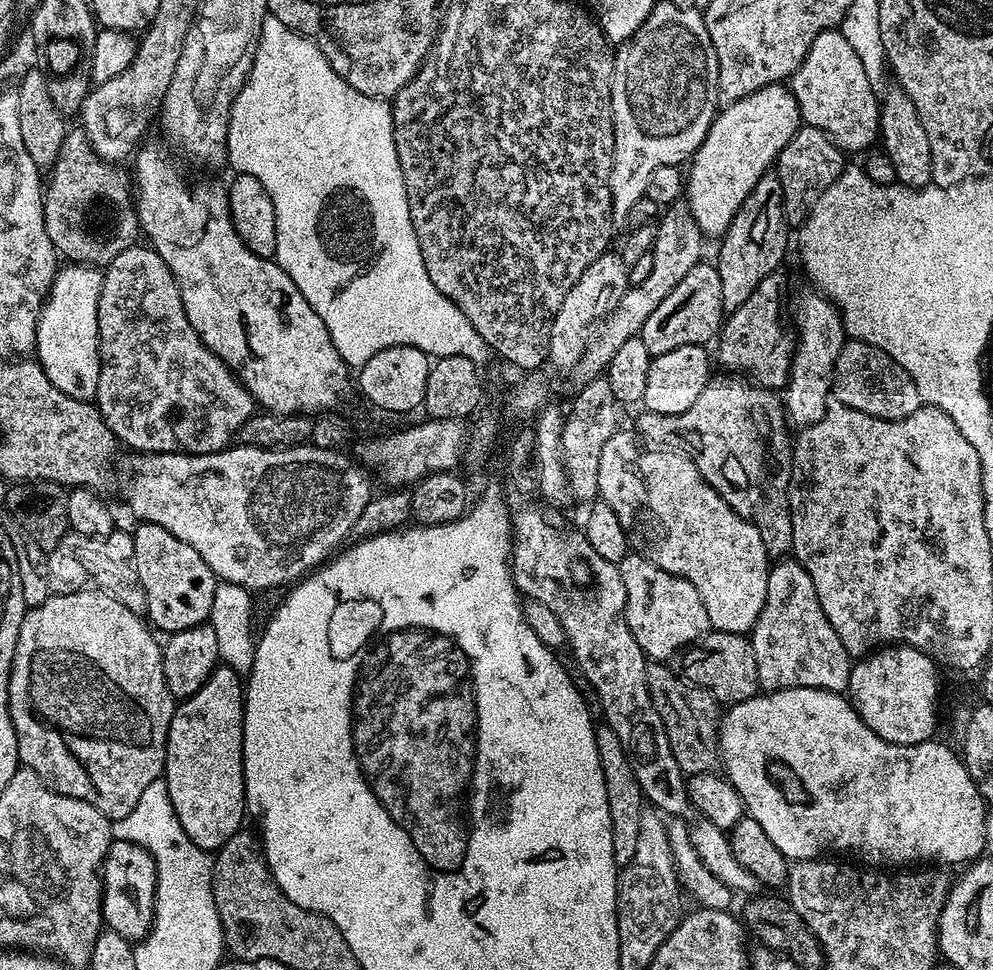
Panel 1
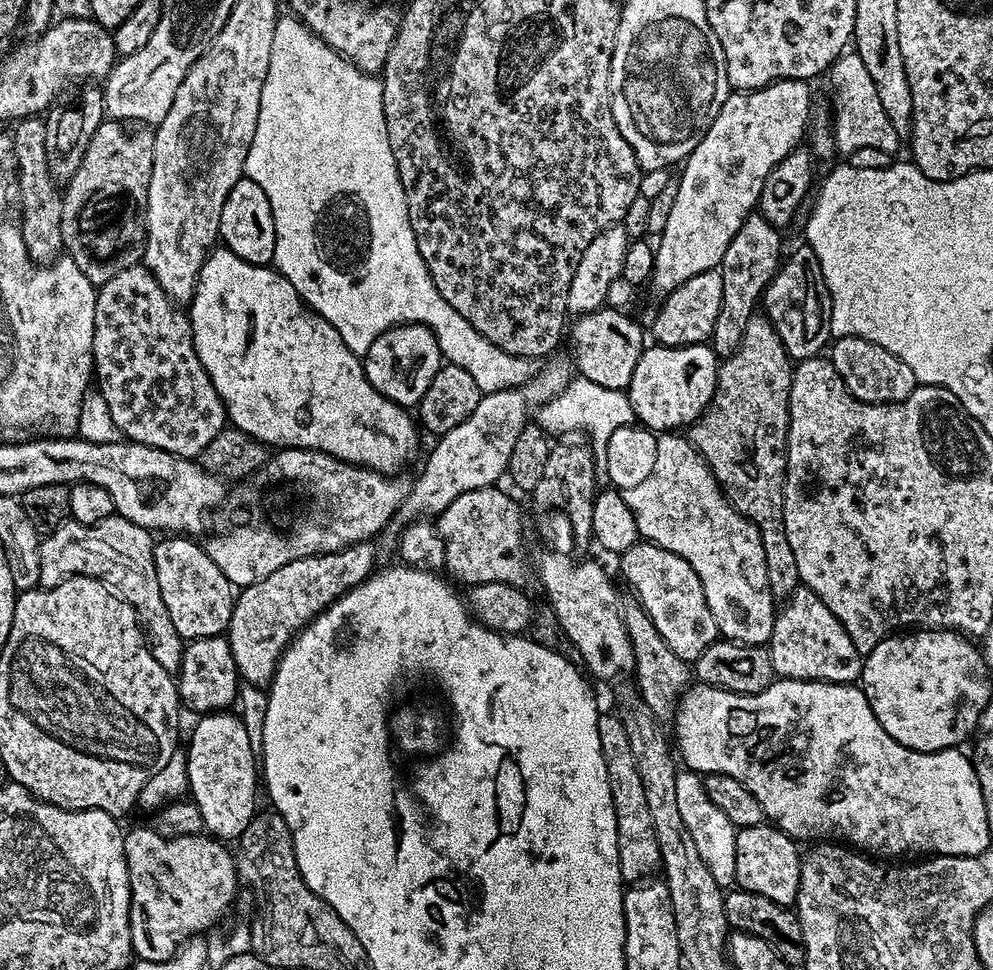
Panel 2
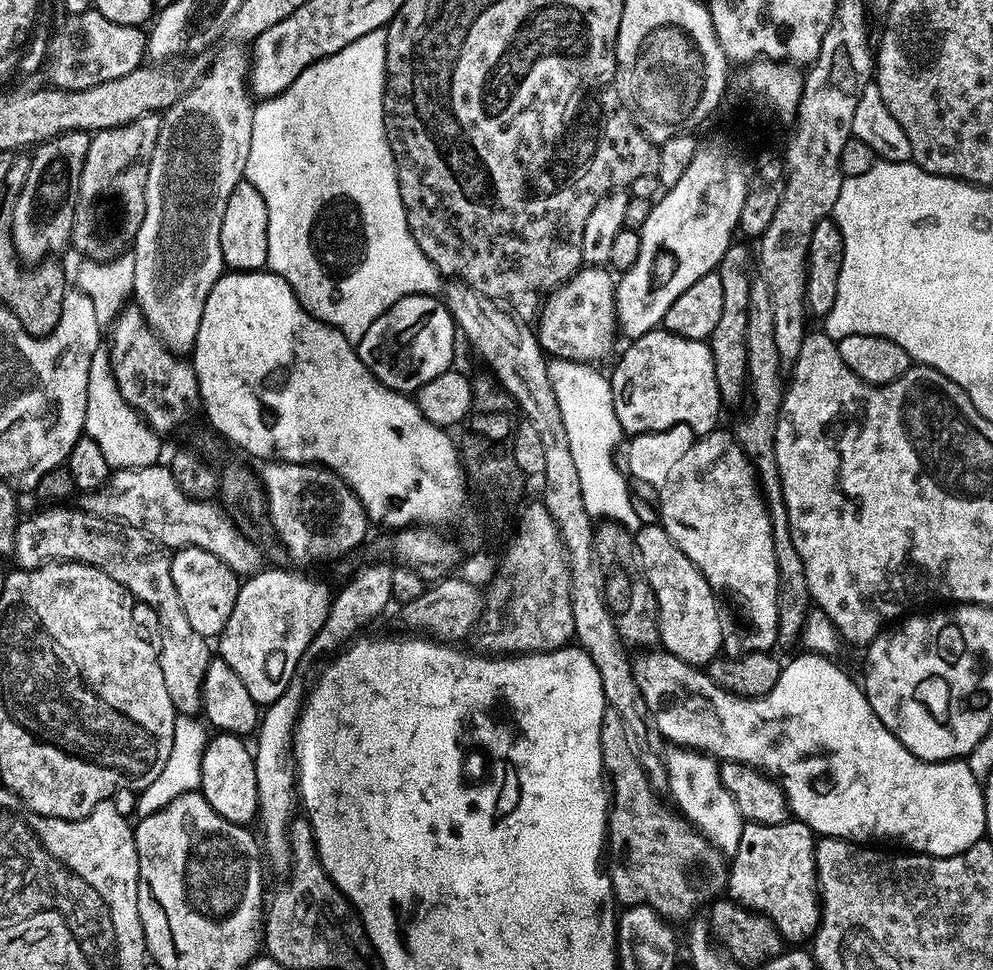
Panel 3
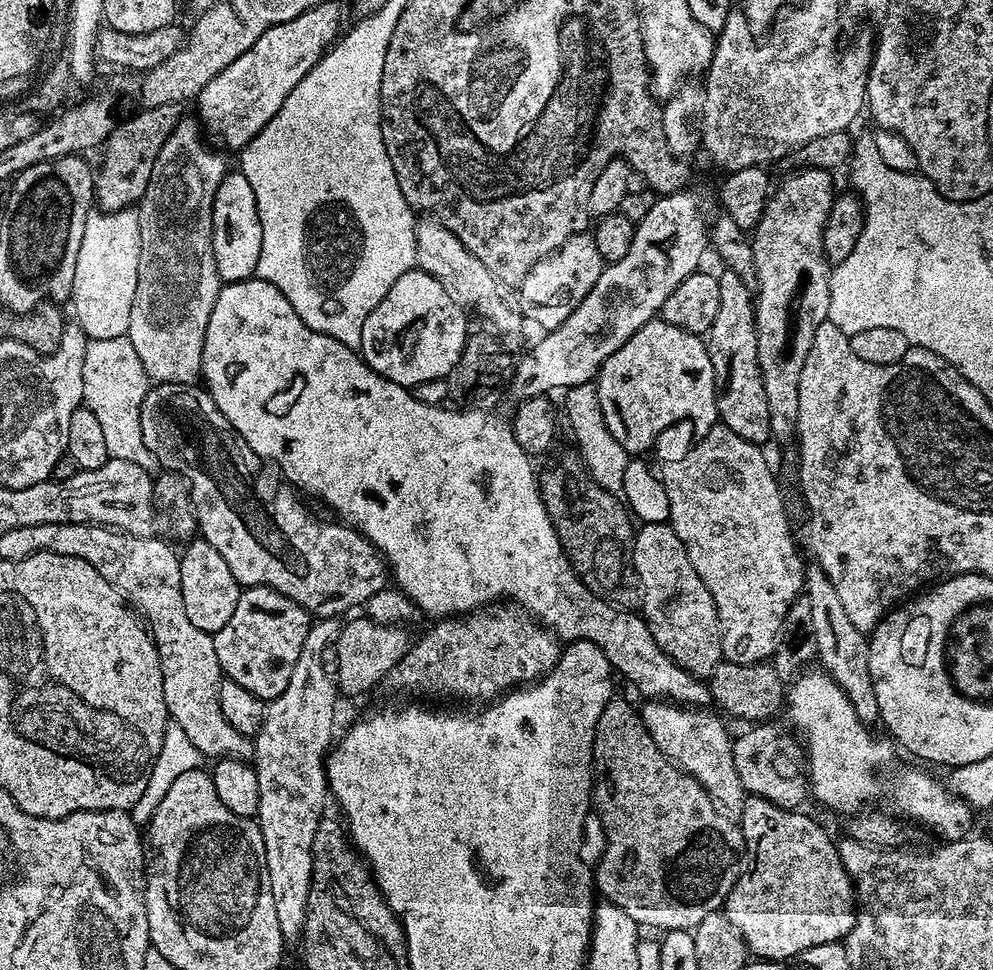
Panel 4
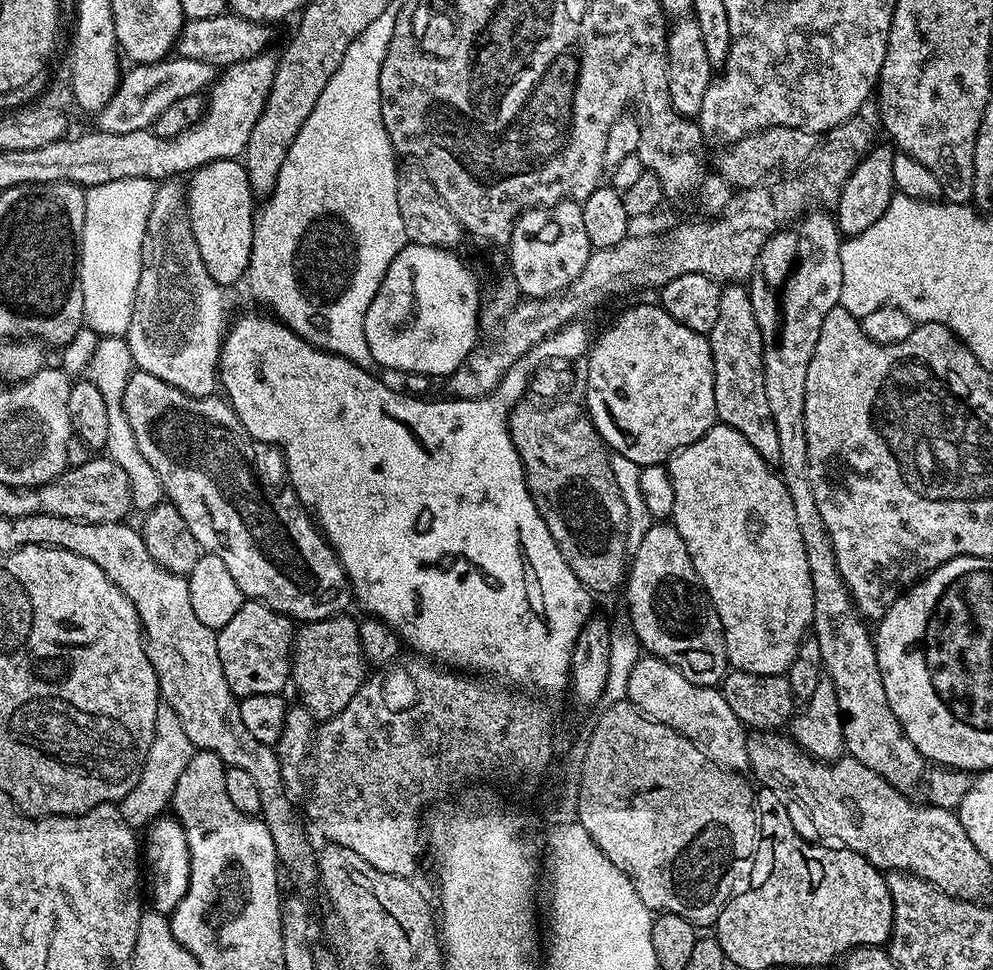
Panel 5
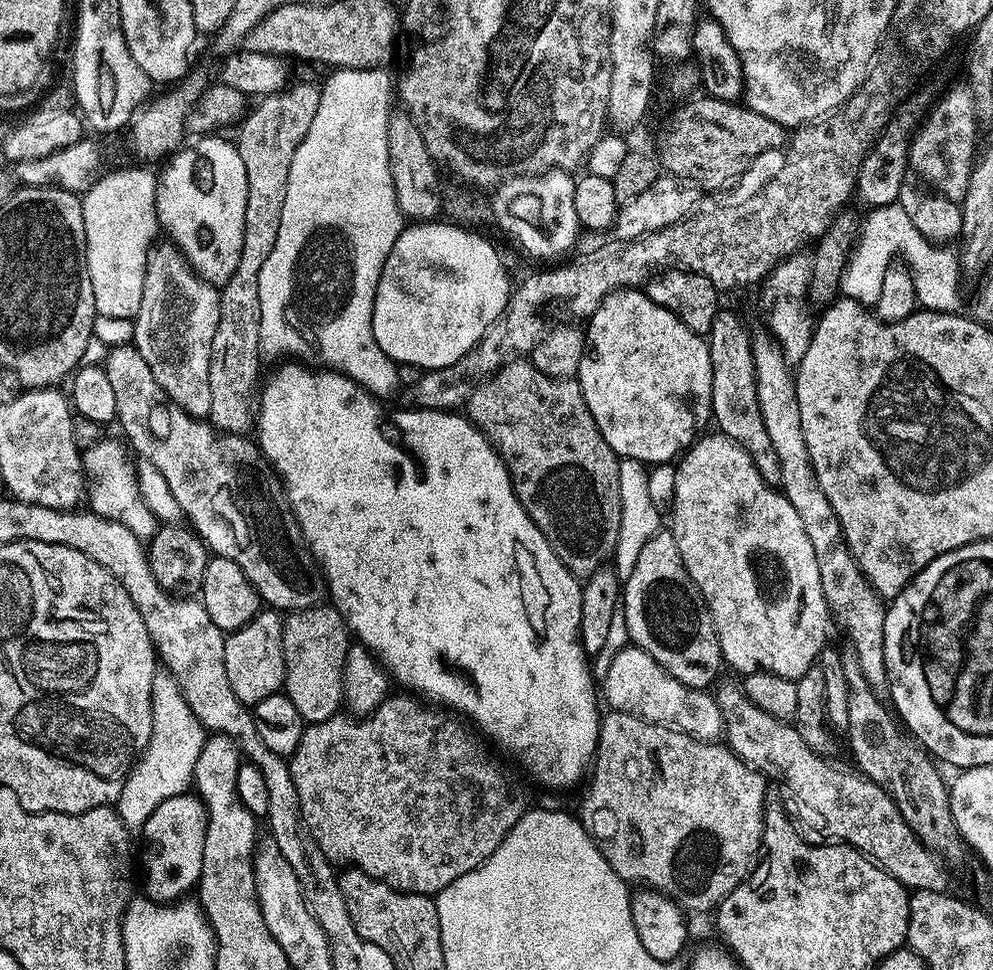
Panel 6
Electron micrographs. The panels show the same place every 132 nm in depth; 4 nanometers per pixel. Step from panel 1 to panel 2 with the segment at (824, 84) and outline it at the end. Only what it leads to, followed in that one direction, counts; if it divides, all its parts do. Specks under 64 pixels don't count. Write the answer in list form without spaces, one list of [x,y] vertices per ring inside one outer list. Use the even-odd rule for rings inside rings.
[[[848,50],[840,55],[829,67],[826,79],[830,87],[836,88],[832,92],[830,123],[837,153],[866,150],[866,146],[874,146],[874,150],[899,153],[902,138],[897,135],[894,126],[890,126],[890,118],[886,118],[886,110],[882,110],[882,102],[874,91],[874,82],[856,51]]]

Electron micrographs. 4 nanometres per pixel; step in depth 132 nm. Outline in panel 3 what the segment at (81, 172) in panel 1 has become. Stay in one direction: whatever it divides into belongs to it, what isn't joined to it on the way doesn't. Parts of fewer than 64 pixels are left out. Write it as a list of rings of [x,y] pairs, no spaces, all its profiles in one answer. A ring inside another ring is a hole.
[[[156,114],[143,116],[126,126],[107,128],[92,136],[78,184],[78,202],[70,241],[71,247],[81,252],[81,257],[89,261],[107,261],[123,256],[131,249],[146,214],[146,178],[150,174],[150,162],[158,142],[160,121],[161,117]]]

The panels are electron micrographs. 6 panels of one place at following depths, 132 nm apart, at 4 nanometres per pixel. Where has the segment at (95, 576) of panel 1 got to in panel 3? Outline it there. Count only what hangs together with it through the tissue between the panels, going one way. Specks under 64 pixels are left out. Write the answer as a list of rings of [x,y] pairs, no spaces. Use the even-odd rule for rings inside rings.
[[[48,506],[43,509],[45,512],[36,512],[19,521],[12,551],[15,567],[29,572],[43,564],[77,560],[79,564],[89,564],[110,574],[110,578],[121,584],[139,603],[141,600],[146,607],[152,608],[160,623],[158,655],[166,691],[173,699],[177,713],[196,716],[201,711],[200,695],[210,659],[210,640],[198,634],[186,619],[186,610],[182,610],[182,602],[178,598],[178,590],[174,590],[174,578],[170,574],[171,555],[145,532],[131,528],[129,524],[68,507],[72,506]]]

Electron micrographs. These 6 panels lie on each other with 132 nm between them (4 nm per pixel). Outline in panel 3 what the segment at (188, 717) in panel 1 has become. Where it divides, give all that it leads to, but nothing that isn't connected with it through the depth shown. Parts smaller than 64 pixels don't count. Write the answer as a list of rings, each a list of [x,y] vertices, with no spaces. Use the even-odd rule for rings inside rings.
[[[216,734],[209,739],[202,754],[199,791],[204,793],[206,802],[210,802],[219,816],[235,824],[248,826],[258,816],[258,778],[253,749],[244,744],[247,743],[241,737],[227,734]]]

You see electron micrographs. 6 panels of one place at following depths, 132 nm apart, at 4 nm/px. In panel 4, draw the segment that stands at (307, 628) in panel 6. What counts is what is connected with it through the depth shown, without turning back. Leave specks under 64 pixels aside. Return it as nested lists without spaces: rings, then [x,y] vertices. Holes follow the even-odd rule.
[[[364,614],[349,624],[345,623],[334,641],[334,679],[339,691],[343,695],[345,692],[348,696],[360,696],[363,692],[370,691],[379,680],[383,681],[406,654],[410,643],[408,631],[404,626],[382,626]]]

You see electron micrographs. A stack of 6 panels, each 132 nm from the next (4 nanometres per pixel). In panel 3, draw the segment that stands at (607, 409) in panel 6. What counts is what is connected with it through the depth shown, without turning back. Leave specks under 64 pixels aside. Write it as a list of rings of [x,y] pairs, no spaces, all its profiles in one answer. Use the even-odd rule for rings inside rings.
[[[667,330],[647,332],[619,353],[620,361],[610,372],[614,414],[629,437],[665,431],[675,424],[688,424],[697,437],[717,427],[722,401],[714,378],[712,349],[703,340],[675,336]]]

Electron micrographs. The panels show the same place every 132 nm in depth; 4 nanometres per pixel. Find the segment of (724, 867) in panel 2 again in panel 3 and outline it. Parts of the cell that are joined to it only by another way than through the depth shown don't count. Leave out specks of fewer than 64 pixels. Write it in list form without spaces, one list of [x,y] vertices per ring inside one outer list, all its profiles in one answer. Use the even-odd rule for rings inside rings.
[[[672,746],[669,749],[663,762],[664,769],[668,772],[667,791],[672,792],[671,803],[679,809],[683,819],[697,828],[725,857],[735,856],[738,842],[742,842],[742,830],[746,821],[738,810],[738,802],[734,802],[730,790],[726,790],[722,784],[720,764],[708,753],[694,748]]]

